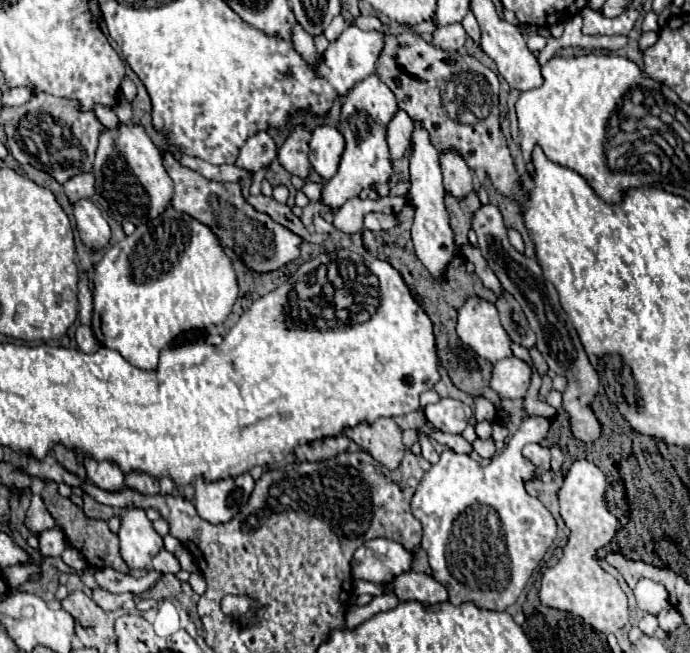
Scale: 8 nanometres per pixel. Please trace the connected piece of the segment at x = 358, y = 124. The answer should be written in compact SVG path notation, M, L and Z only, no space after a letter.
M376 73L362 79L362 83L356 83L352 91L348 93L344 105L342 105L342 117L340 117L340 133L346 139L346 151L340 161L338 173L326 181L326 187L322 189L322 203L330 209L342 207L350 197L360 195L364 187L388 181L392 175L392 163L386 147L386 125L396 113L398 105L394 99L394 93L382 79L378 79Z

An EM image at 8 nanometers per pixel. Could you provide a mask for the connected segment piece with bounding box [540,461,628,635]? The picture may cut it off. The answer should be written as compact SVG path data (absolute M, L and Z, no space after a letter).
M574 461L564 475L558 491L558 503L560 515L570 529L570 539L564 547L562 559L542 575L540 601L548 607L578 615L596 631L610 635L628 623L628 599L618 581L598 565L596 557L596 551L614 539L618 527L618 519L608 511L604 487L604 473L590 461Z

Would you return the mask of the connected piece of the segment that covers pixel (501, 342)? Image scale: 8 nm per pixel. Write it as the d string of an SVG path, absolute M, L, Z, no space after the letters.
M472 295L466 299L458 311L456 331L468 347L492 363L512 355L508 333L498 319L498 309L482 297Z

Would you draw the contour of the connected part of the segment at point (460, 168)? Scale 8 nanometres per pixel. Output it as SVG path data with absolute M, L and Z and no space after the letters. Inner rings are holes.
M442 151L440 165L446 191L450 191L458 199L472 191L472 171L470 167L466 167L466 161L462 159L462 155L458 155L458 151Z

